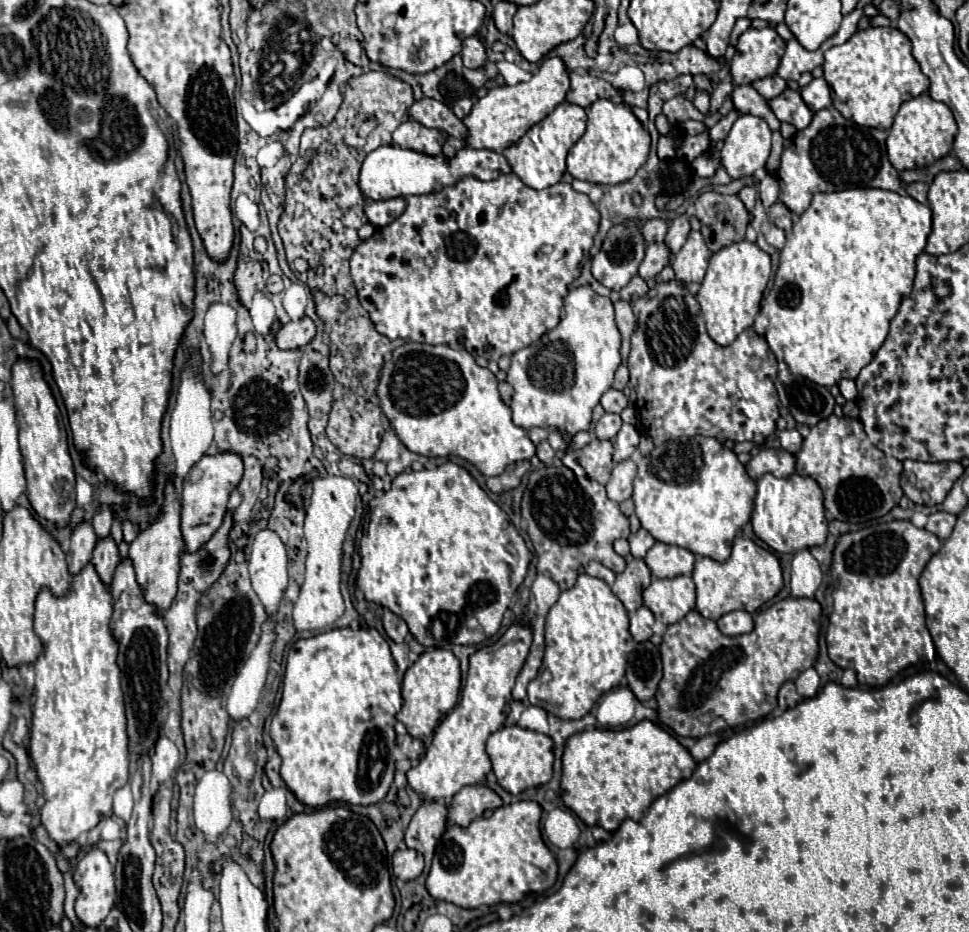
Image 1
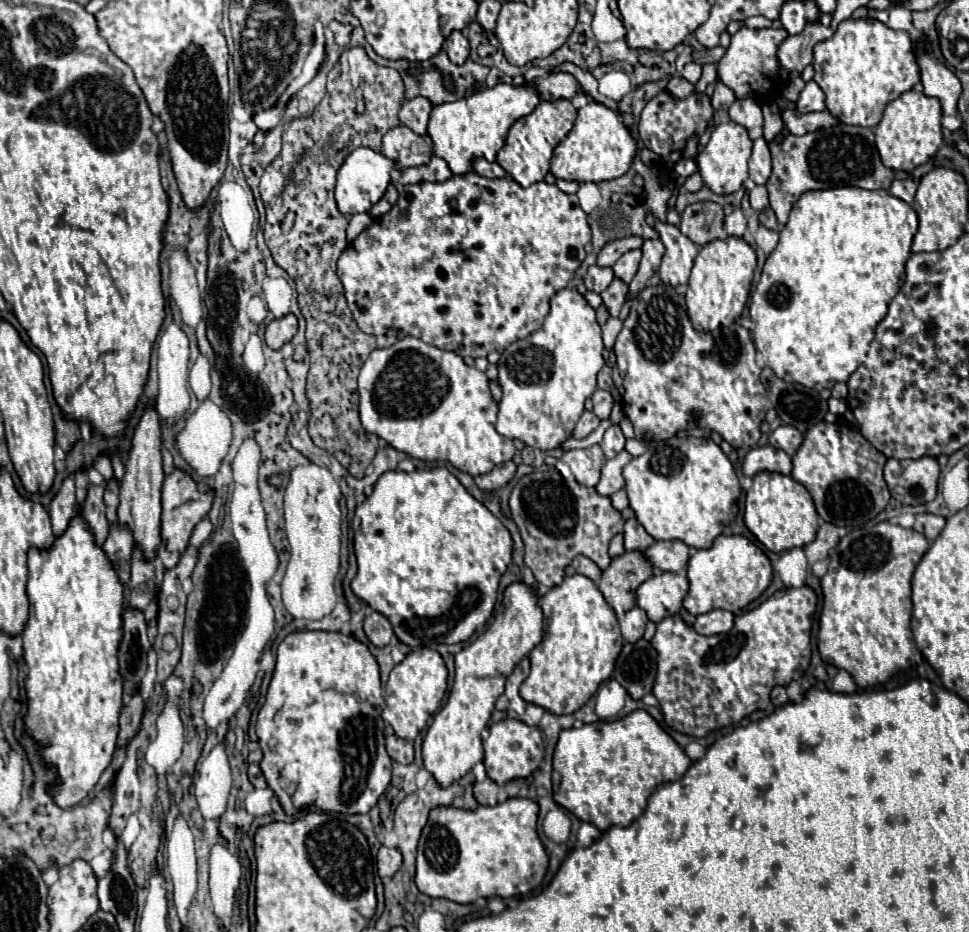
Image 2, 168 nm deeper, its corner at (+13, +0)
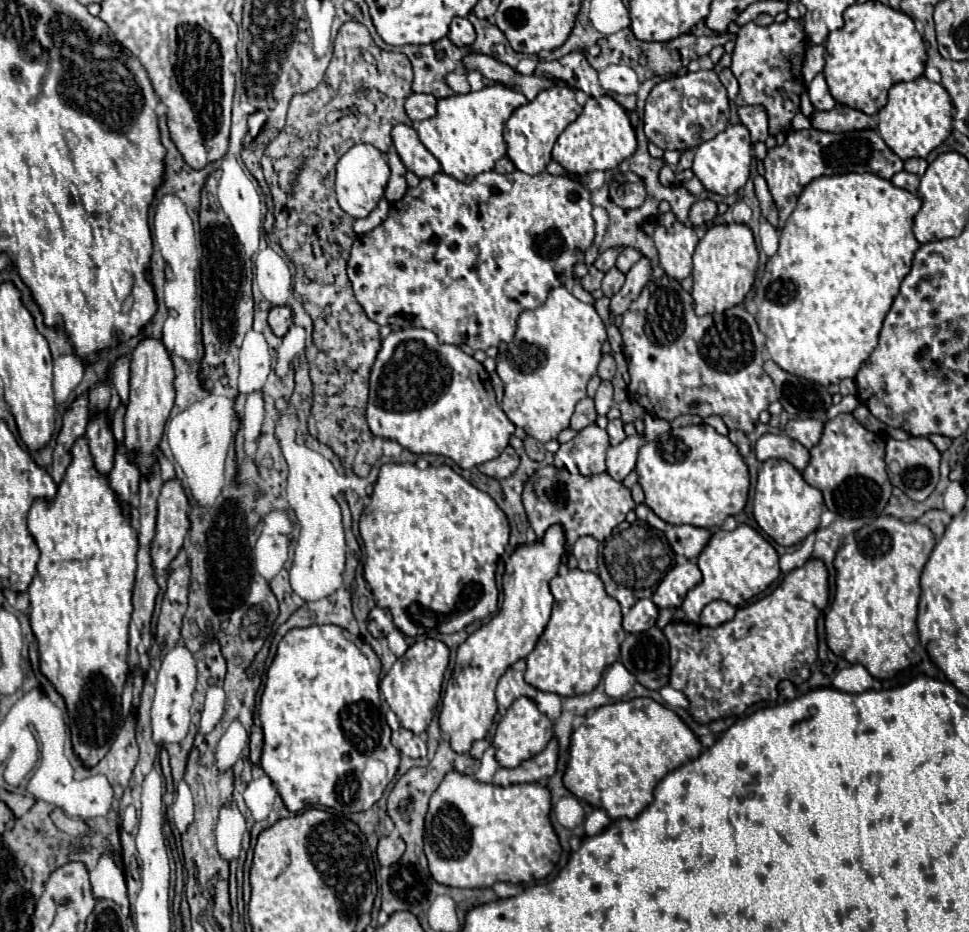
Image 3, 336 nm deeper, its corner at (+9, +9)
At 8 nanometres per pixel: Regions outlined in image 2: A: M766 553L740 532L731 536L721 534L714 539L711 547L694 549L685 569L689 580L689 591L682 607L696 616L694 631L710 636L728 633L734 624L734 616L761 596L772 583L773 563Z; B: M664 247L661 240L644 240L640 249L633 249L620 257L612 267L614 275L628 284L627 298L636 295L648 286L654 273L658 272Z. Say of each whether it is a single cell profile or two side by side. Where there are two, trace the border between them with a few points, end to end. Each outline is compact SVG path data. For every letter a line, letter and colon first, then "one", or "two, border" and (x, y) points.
A: two, border (734, 615), (722, 608), (712, 608), (696, 616)
B: two, border (640, 249), (641, 258), (636, 273), (627, 283)

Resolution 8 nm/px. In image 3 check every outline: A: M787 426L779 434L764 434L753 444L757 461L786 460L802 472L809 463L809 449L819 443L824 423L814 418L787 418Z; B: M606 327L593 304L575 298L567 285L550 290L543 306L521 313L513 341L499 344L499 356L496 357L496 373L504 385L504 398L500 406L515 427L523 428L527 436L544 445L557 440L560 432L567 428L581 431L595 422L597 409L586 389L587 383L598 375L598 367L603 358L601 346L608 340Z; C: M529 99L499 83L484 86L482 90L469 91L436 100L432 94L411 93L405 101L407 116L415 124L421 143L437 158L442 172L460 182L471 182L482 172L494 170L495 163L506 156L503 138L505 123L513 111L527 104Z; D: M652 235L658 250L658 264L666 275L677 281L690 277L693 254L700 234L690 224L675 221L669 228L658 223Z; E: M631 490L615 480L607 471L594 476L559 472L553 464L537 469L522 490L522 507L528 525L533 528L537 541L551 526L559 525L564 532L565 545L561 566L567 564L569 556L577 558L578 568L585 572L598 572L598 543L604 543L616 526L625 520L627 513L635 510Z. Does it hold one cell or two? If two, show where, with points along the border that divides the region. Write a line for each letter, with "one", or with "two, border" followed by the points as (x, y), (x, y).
A: two, border (782, 432), (792, 439), (799, 441), (808, 449)
B: two, border (588, 397), (583, 397), (574, 406), (569, 421), (570, 426)
C: two, border (438, 100), (435, 104), (436, 113), (432, 117), (418, 121), (415, 124)
D: one
E: two, border (598, 542), (593, 537), (582, 535), (573, 543), (572, 553)

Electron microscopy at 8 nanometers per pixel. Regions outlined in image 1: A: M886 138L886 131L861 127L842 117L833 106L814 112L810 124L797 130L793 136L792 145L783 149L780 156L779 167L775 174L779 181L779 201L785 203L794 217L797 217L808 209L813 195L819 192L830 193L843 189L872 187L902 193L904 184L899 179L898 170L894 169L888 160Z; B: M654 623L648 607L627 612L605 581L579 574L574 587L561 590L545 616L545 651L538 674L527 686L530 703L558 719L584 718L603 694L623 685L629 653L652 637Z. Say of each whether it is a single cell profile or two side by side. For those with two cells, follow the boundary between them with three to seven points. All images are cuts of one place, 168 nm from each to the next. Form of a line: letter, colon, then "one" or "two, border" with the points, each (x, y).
A: one
B: two, border (629, 612), (628, 630), (637, 643)

